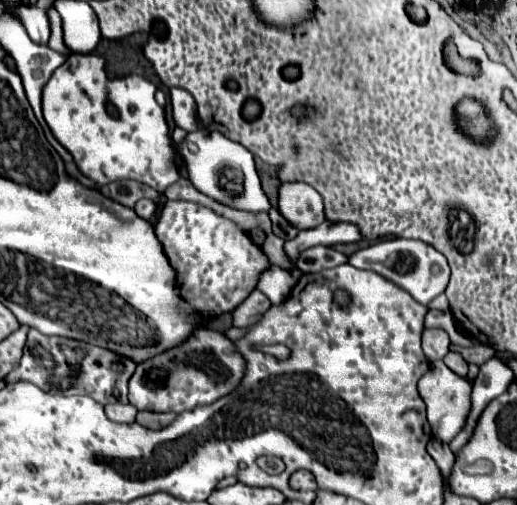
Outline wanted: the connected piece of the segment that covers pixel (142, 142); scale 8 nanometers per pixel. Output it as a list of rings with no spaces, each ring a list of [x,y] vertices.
[[[69,55],[69,59],[51,75],[43,89],[43,117],[57,141],[69,149],[83,175],[87,175],[99,185],[111,183],[115,179],[135,179],[163,193],[169,185],[179,179],[179,173],[173,165],[173,147],[169,141],[165,111],[155,101],[155,85],[143,79],[141,75],[109,79],[105,73],[105,61],[99,55]]]

